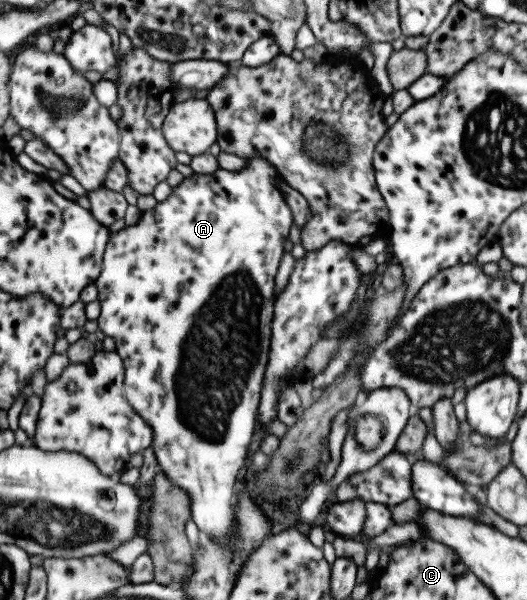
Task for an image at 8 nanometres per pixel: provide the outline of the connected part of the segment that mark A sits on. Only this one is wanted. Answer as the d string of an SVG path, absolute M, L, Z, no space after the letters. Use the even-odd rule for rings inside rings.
M251 156L250 158L246 158L246 162L247 164L245 164L245 167L240 168L237 171L219 168L210 174L198 174L193 172L190 176L187 176L187 178L183 178L175 187L172 187L171 192L166 199L157 202L154 205L154 208L140 211L138 220L133 225L124 226L122 229L118 230L118 232L110 232L110 235L108 235L108 241L105 245L105 252L102 255L99 276L93 281L93 285L97 288L97 298L95 300L97 300L100 305L100 315L96 318L97 328L105 336L110 336L110 338L114 339L115 347L113 351L121 358L124 368L124 382L122 385L124 398L134 409L134 412L136 412L138 416L141 416L142 420L146 421L146 424L150 425L151 446L154 451L156 462L158 466L160 466L160 470L163 472L165 478L167 478L174 486L179 486L182 490L187 492L187 496L189 496L191 519L200 531L201 536L208 537L210 540L215 540L217 543L220 543L225 547L229 547L229 542L233 539L233 532L235 531L235 528L233 528L235 525L233 524L235 491L233 489L236 486L233 486L232 484L238 484L242 479L238 471L242 468L244 456L246 456L246 450L248 450L248 444L250 444L250 436L252 436L252 432L254 432L254 416L257 415L256 407L259 399L259 390L261 389L262 380L264 380L264 370L267 364L267 354L271 339L270 323L273 316L274 298L276 296L273 289L274 278L278 270L278 264L280 264L280 258L282 258L282 254L284 254L284 241L288 239L288 229L293 223L289 206L285 203L284 197L279 189L279 184L283 180L281 180L281 176L279 176L277 170L267 162L267 160L261 158L261 156Z

